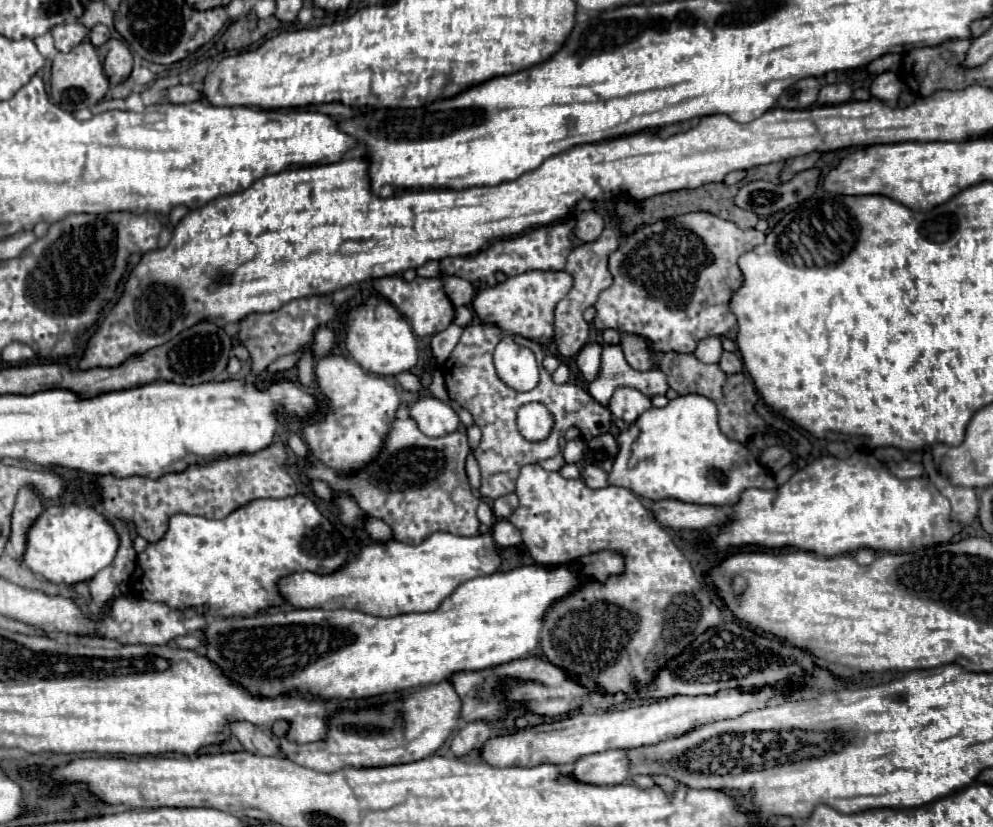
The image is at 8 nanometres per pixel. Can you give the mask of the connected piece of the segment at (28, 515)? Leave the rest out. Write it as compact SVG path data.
M23 487L17 495L15 511L11 517L11 545L17 553L17 559L21 559L25 549L25 533L29 531L31 523L39 517L41 511L43 511L43 503L35 493L35 489Z

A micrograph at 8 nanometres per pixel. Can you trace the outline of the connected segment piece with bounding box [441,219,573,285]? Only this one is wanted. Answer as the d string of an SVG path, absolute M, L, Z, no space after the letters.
M569 219L567 223L537 227L537 229L529 231L525 235L519 235L515 239L499 241L499 243L491 245L489 249L481 251L479 255L473 255L467 259L443 259L441 267L449 275L459 275L461 279L469 279L469 281L483 281L487 285L497 283L497 279L495 279L497 273L505 273L507 277L513 277L513 275L521 275L521 273L531 271L531 269L561 271L565 267L569 251L573 249L573 243L569 239L571 229L573 229L573 219Z

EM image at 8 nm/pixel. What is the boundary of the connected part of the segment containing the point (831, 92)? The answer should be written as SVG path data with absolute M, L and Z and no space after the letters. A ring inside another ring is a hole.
M835 83L835 85L823 85L819 91L819 103L821 105L837 105L851 99L851 87L847 83Z

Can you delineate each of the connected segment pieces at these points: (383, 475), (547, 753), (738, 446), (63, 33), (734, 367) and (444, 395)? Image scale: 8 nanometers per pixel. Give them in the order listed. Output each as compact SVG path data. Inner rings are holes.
M409 417L405 421L397 419L393 423L383 455L379 455L379 459L369 463L363 471L351 477L339 477L321 463L309 461L305 475L309 479L321 479L329 483L329 487L335 491L351 493L369 517L377 517L393 529L397 541L421 543L437 531L473 537L479 533L479 519L475 515L479 501L473 497L465 473L469 451L471 447L465 433L455 431L433 439L423 435Z
M765 687L763 691L755 693L751 689L741 691L719 691L717 695L677 695L671 699L663 699L661 703L637 705L623 711L611 713L575 713L561 721L543 723L527 731L517 731L515 735L495 737L489 739L481 751L485 763L495 767L535 767L543 763L551 765L573 765L579 757L601 753L607 749L633 749L641 745L653 745L663 739L671 739L675 735L683 735L693 727L703 723L739 717L749 709L759 709L767 705L773 697L773 689Z
M685 395L669 401L667 407L657 409L651 407L645 411L633 425L629 425L617 439L619 453L613 463L613 471L609 473L609 485L627 487L635 495L657 501L657 499L679 499L695 505L713 505L713 507L729 507L735 505L739 493L747 487L757 489L775 489L777 483L773 473L761 467L743 443L735 443L727 439L717 425L717 407L711 399L703 395Z
M75 21L75 23L65 23L65 25L55 25L51 29L51 35L59 51L71 51L75 45L79 45L87 37L87 29Z
M723 353L721 361L719 361L719 367L725 371L725 373L741 373L743 371L743 361L737 353Z
M434 369L432 382L429 389L435 397L450 405L454 410L458 411L461 409L461 406L457 405L457 403L453 403L453 400L449 397L447 389L445 387L443 375L440 370Z

